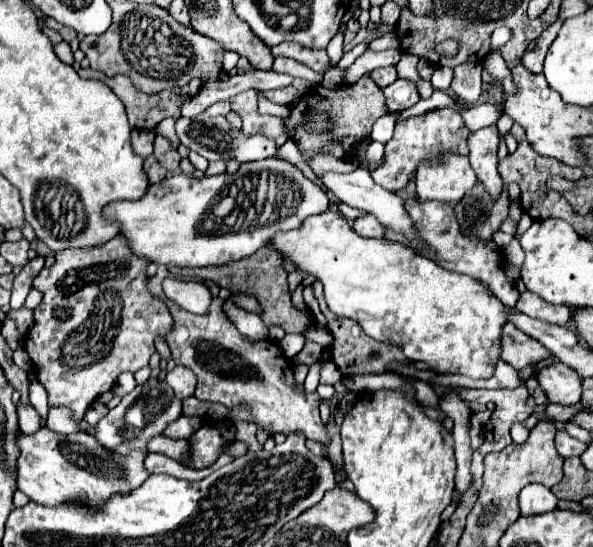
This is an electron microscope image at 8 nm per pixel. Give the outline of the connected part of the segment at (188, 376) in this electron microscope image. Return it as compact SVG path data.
M182 365L174 367L174 371L170 371L164 381L168 383L168 387L174 391L178 399L186 399L194 395L196 391L196 375L188 367L182 367Z

